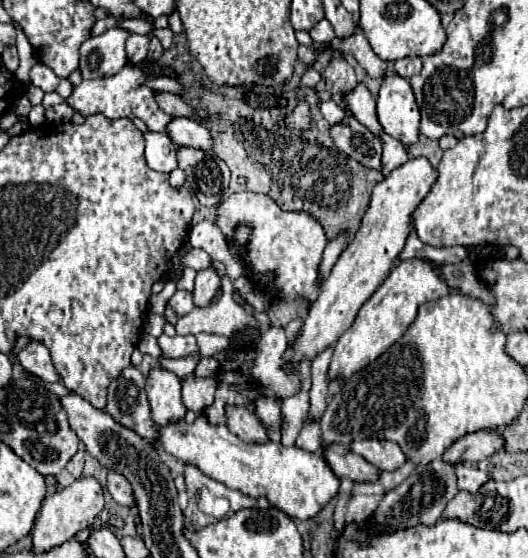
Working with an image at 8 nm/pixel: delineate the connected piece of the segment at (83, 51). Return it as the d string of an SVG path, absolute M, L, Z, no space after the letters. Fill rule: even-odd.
M108 29L100 37L90 37L80 47L80 67L82 79L112 77L126 65L126 35L124 29Z

